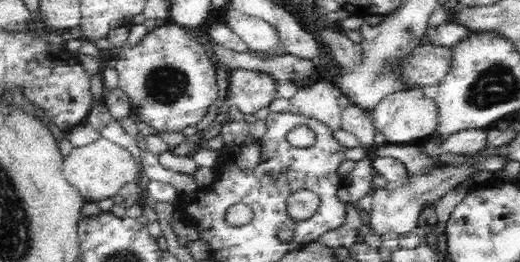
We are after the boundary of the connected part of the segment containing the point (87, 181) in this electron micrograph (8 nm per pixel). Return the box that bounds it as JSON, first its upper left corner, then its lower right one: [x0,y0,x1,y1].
[61,136,138,203]

